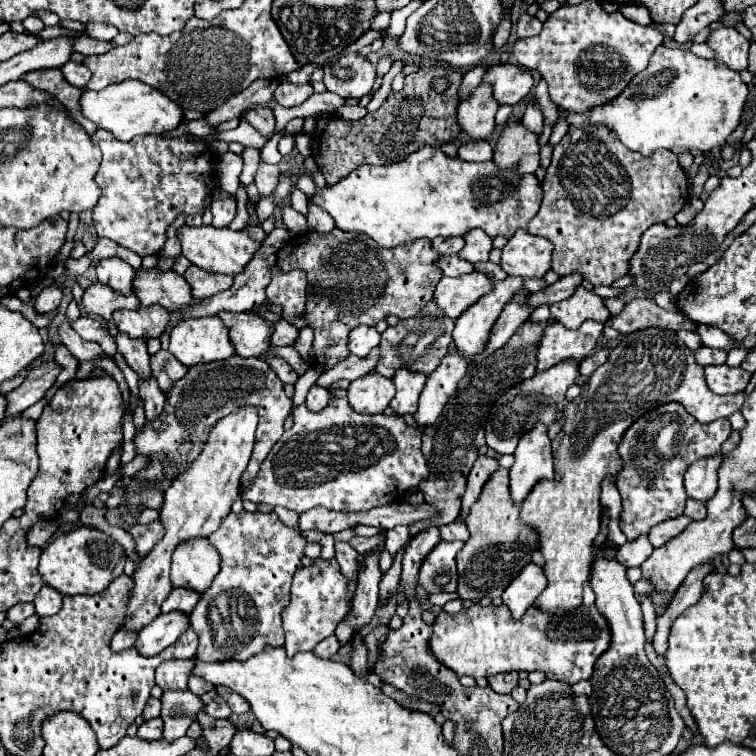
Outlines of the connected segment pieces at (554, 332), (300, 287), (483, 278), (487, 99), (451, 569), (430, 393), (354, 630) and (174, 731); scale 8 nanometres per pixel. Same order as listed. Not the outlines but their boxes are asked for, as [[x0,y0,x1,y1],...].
[[537,321,603,371],[267,267,307,327],[435,273,493,319],[459,83,499,139],[419,541,461,593],[415,353,467,425],[334,547,383,645],[161,691,205,741]]

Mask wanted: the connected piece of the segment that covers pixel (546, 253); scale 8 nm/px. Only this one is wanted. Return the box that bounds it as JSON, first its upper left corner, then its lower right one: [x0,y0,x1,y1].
[501,229,553,279]

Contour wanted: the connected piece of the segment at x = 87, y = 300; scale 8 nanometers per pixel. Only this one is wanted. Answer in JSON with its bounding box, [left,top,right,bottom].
[81,283,141,337]

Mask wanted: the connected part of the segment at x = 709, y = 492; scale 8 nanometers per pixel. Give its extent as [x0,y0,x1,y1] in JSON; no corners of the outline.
[685,455,723,501]

